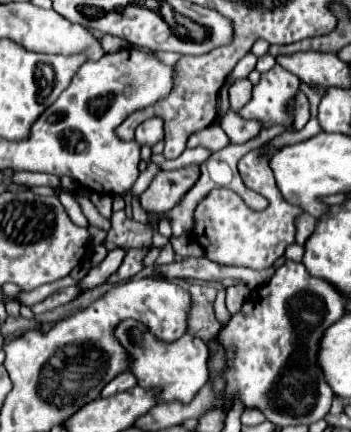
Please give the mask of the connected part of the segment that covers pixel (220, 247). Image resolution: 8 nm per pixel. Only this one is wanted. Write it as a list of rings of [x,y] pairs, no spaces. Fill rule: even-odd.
[[[260,150],[248,152],[238,162],[238,172],[246,188],[268,198],[270,206],[264,212],[250,210],[244,200],[232,190],[212,190],[194,212],[194,240],[206,250],[206,258],[224,266],[246,266],[254,270],[264,270],[278,260],[286,246],[294,242],[294,218],[302,214],[298,206],[288,204],[268,168],[268,156],[260,156]]]

